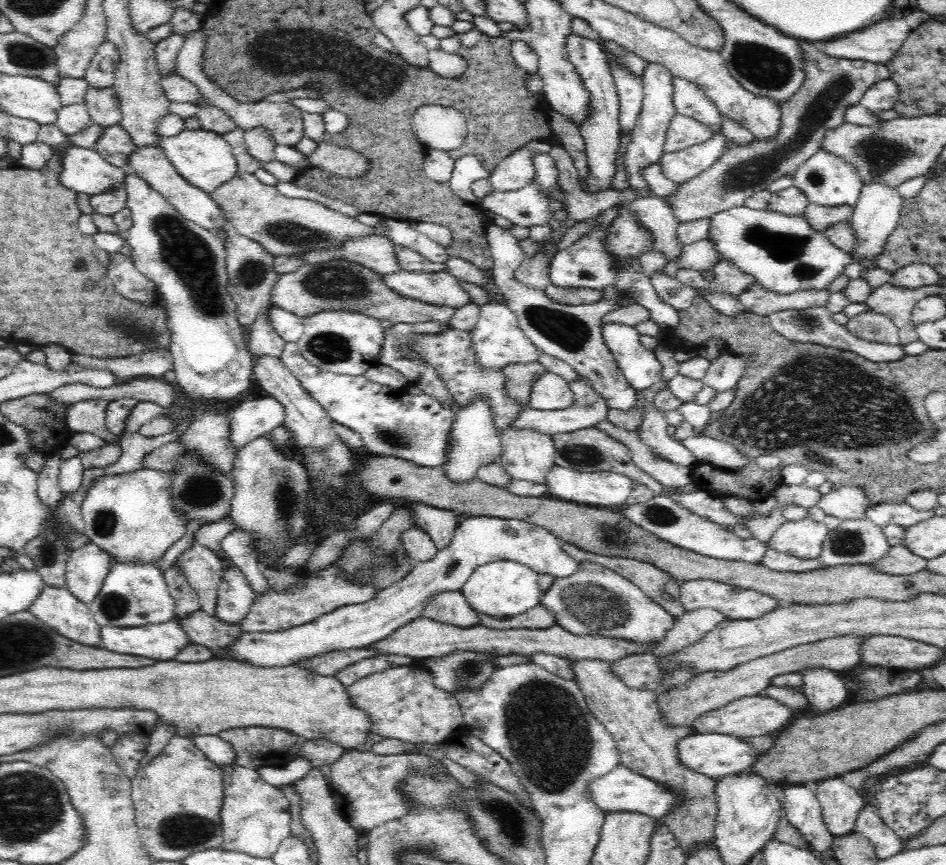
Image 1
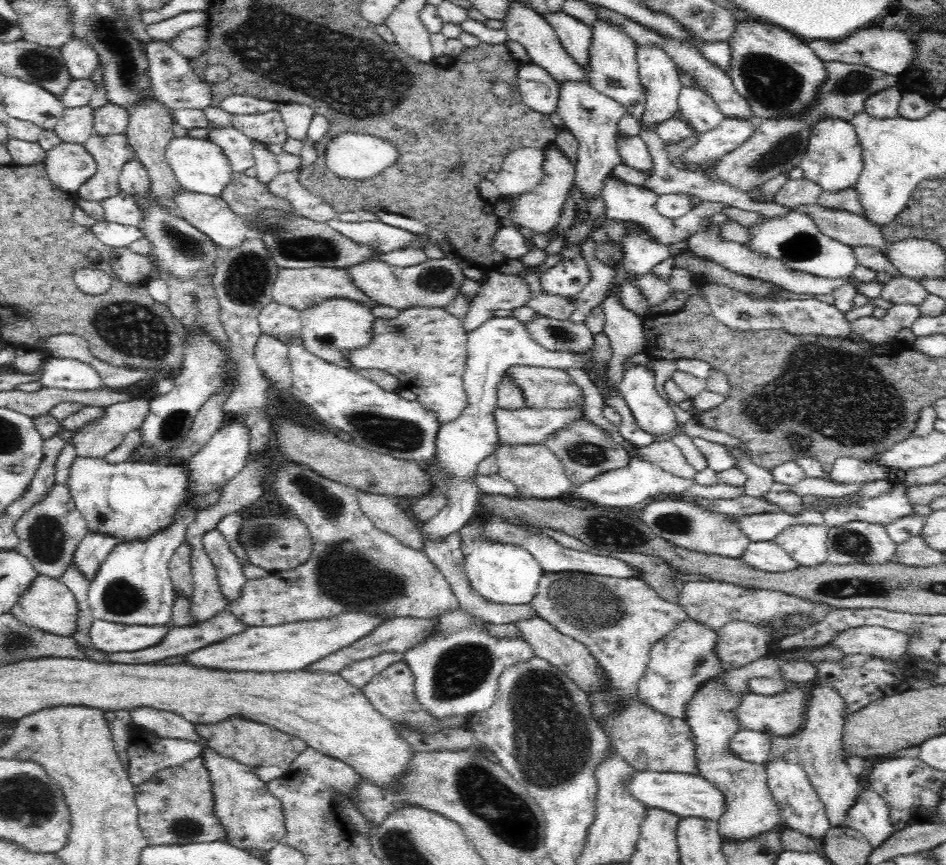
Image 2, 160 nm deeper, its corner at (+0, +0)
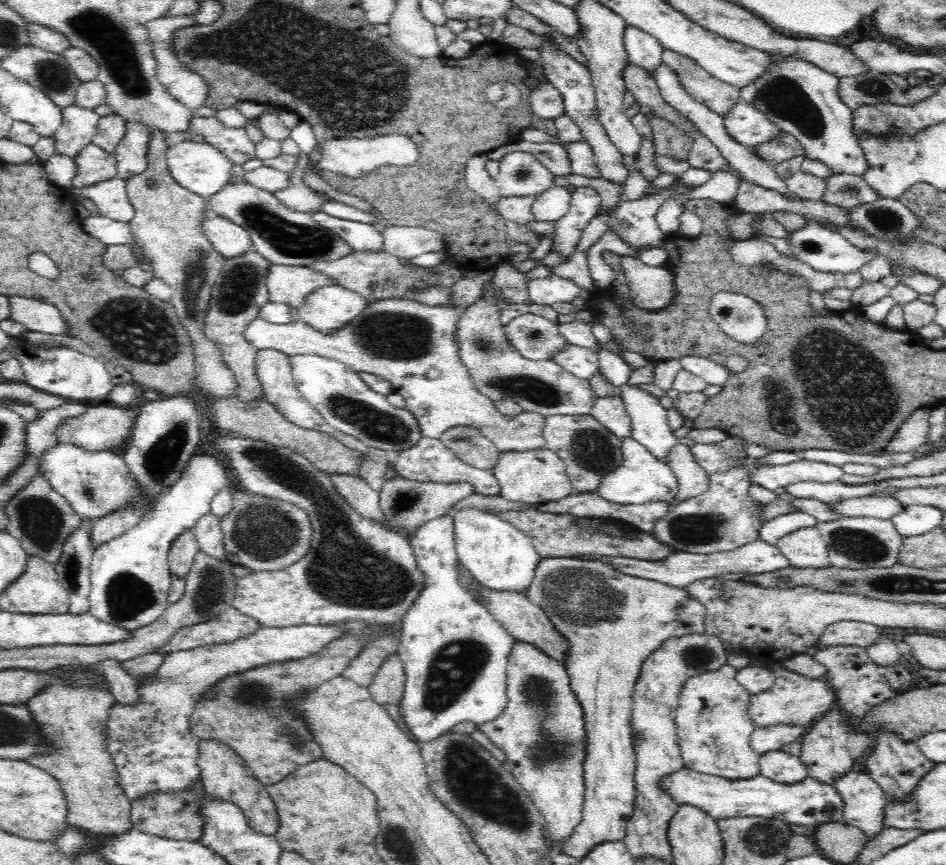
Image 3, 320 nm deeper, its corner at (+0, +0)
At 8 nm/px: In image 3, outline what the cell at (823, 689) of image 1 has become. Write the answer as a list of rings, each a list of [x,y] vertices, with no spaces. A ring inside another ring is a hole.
[[[837,706],[828,710],[822,718],[818,718],[808,726],[807,734],[800,739],[802,750],[799,758],[806,765],[808,775],[830,785],[844,773],[850,772],[855,761],[846,747],[851,732],[843,723],[840,709],[840,706]]]

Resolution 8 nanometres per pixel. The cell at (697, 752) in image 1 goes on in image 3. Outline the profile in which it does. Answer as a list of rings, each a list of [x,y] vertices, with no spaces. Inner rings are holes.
[[[777,724],[757,727],[750,738],[752,750],[758,756],[781,749],[784,745],[799,741],[808,732],[809,725]]]

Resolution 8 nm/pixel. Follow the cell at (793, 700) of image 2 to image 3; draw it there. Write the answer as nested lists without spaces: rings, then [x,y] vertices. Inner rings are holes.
[[[775,665],[775,683],[768,689],[751,695],[748,712],[752,721],[758,727],[777,724],[810,725],[822,718],[828,710],[838,706],[834,691],[828,687],[823,678],[802,676],[790,669]]]

